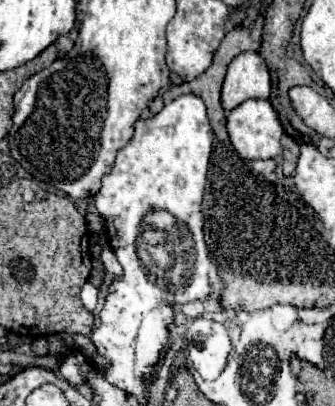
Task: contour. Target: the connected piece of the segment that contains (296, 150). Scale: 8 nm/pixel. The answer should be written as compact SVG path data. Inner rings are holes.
M284 134L282 136L282 170L284 170L284 176L290 176L294 170L296 170L296 162L298 162L298 156L300 156L300 146L288 136Z

